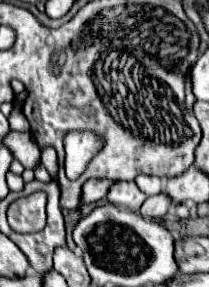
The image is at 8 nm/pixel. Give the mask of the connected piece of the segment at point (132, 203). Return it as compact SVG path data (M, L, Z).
M117 181L107 195L109 203L119 205L119 207L127 207L131 211L139 211L143 201L147 199L147 195L133 183L133 181Z

